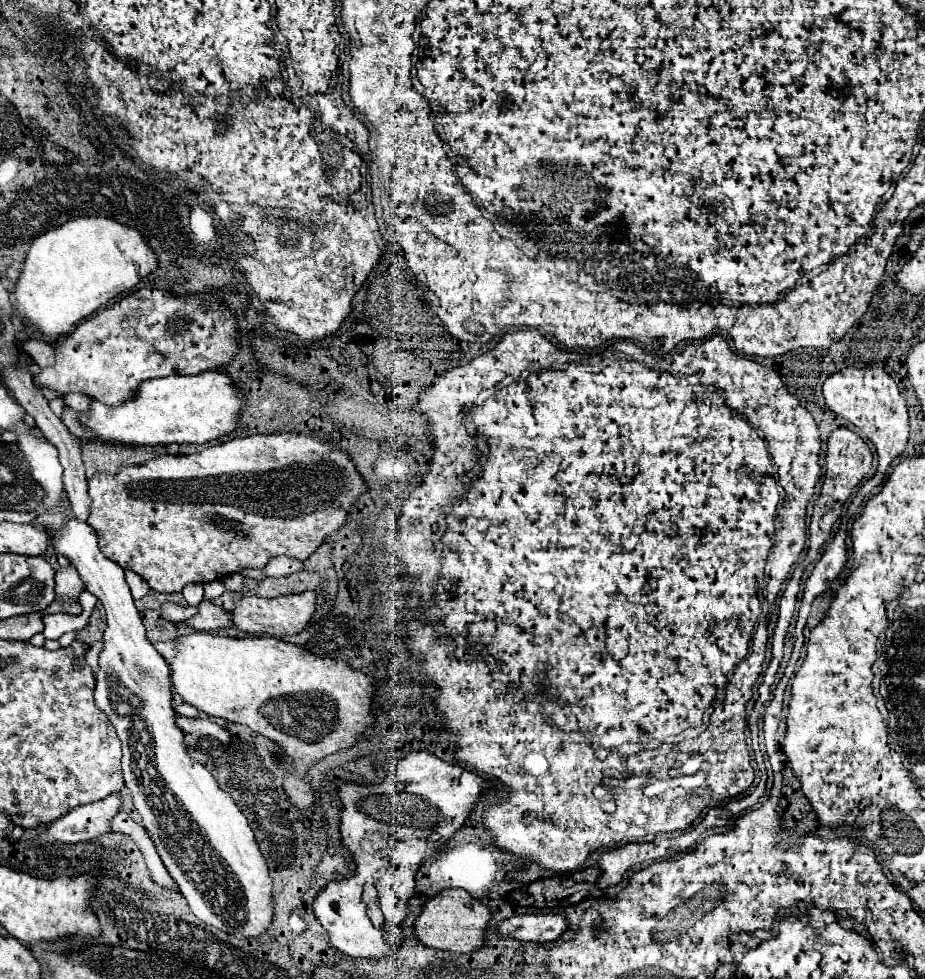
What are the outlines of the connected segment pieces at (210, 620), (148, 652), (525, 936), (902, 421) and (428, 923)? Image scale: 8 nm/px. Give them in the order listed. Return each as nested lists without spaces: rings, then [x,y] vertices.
[[[201,601],[199,603],[199,611],[195,617],[191,617],[189,621],[185,621],[189,627],[197,629],[197,631],[217,631],[223,627],[231,625],[231,617],[229,611],[213,605],[211,601]]]
[[[71,503],[65,507],[65,523],[61,529],[53,529],[53,547],[57,555],[65,555],[69,563],[79,571],[87,591],[99,597],[107,613],[107,629],[103,635],[103,651],[99,655],[99,673],[95,687],[95,705],[107,715],[117,737],[123,743],[123,775],[125,787],[131,791],[133,805],[143,819],[151,841],[155,843],[163,865],[175,879],[181,895],[185,897],[191,913],[221,931],[239,937],[257,937],[271,925],[271,879],[267,863],[255,843],[253,831],[245,815],[235,805],[233,797],[223,791],[213,775],[195,759],[191,759],[183,745],[183,733],[175,725],[175,711],[171,707],[171,683],[165,659],[155,651],[151,641],[145,637],[145,627],[141,623],[139,611],[133,603],[129,585],[125,581],[123,569],[115,561],[107,559],[99,549],[99,539],[95,529],[79,521],[73,515]]]
[[[545,913],[545,915],[519,915],[505,919],[497,933],[501,937],[511,937],[519,941],[553,941],[567,929],[567,921],[563,915]]]
[[[845,367],[823,383],[823,397],[831,411],[851,421],[869,441],[873,441],[878,456],[877,475],[885,475],[891,461],[903,453],[909,435],[907,407],[895,379],[885,369]]]
[[[443,889],[435,897],[429,897],[419,917],[415,919],[415,937],[421,945],[431,949],[443,949],[451,953],[469,953],[483,945],[483,931],[489,925],[491,913],[485,905],[473,899],[463,889]]]

